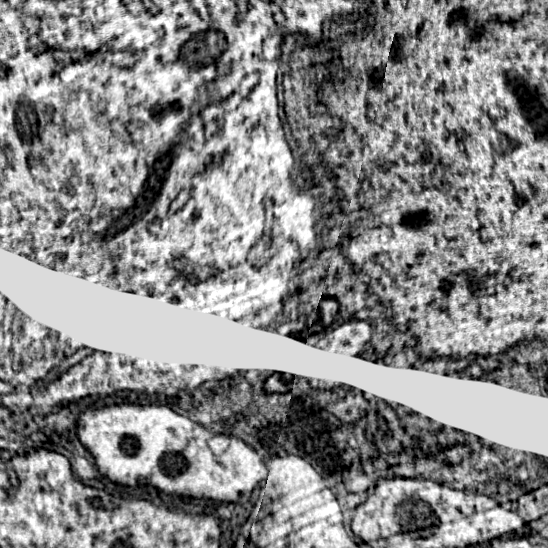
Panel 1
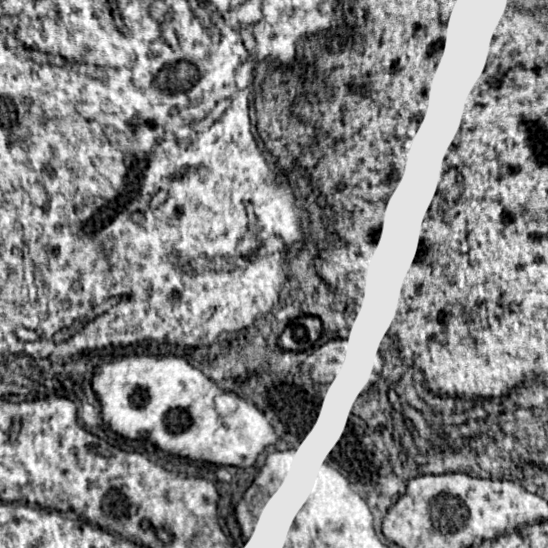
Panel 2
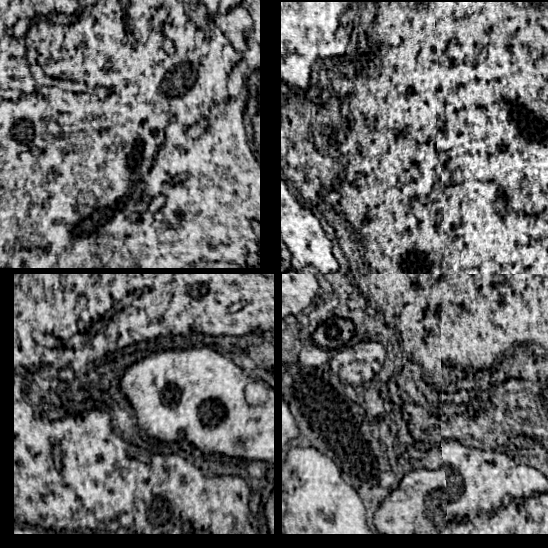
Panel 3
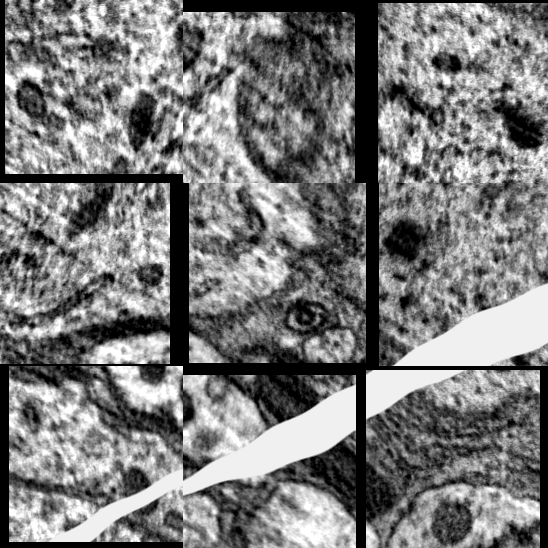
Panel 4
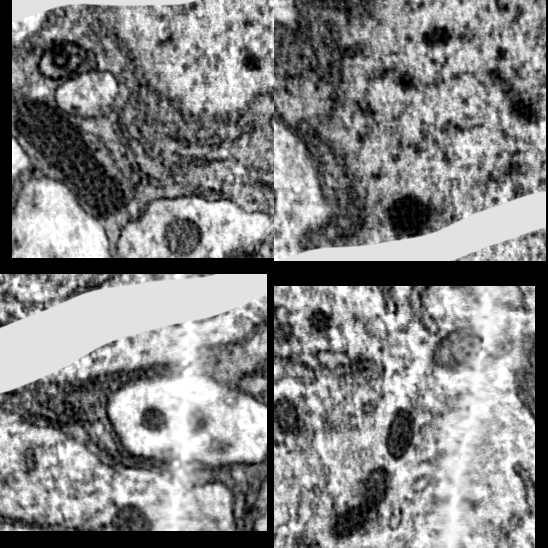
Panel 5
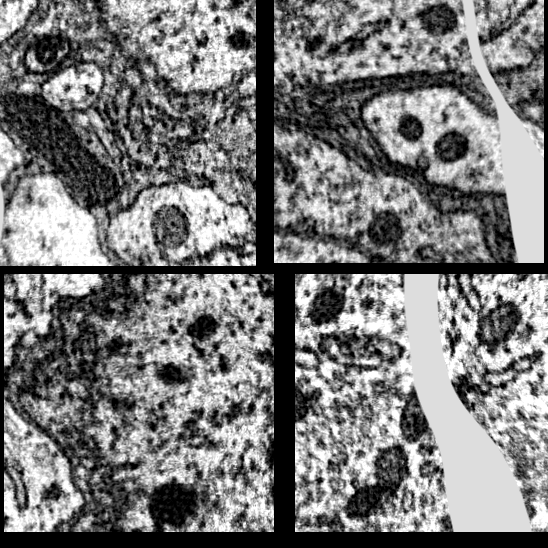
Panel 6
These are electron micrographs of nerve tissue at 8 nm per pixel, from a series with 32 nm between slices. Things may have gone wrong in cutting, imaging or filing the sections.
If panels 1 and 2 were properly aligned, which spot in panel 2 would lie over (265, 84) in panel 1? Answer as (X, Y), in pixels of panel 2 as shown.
(236, 108)

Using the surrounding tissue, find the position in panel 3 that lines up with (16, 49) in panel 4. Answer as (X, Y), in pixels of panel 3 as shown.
(17, 95)

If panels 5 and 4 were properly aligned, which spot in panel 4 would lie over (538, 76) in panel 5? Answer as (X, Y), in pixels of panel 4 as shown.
(542, 105)

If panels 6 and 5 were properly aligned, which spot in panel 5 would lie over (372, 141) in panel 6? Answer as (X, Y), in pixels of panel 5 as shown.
(115, 436)

